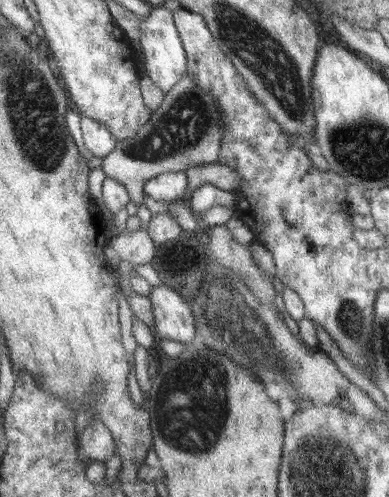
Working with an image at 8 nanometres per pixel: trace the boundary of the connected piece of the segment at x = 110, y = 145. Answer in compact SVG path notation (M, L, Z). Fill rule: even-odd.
M83 117L80 120L84 150L94 158L107 156L119 144L118 138L100 120Z

